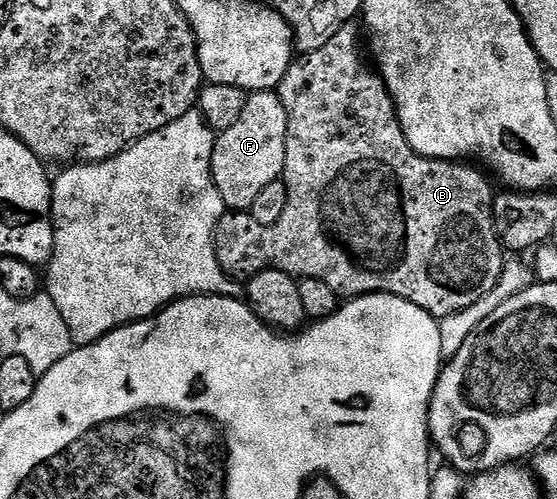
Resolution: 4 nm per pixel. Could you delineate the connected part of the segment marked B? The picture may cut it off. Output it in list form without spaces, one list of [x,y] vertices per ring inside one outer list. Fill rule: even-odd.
[[[350,22],[343,25],[335,34],[335,38],[331,38],[331,42],[327,42],[327,46],[314,52],[298,55],[294,59],[293,65],[287,70],[287,74],[282,78],[279,85],[279,95],[289,119],[287,122],[289,133],[285,139],[285,158],[289,162],[293,162],[293,160],[309,161],[302,168],[295,169],[293,173],[290,171],[284,177],[285,209],[279,222],[275,222],[272,226],[254,224],[252,216],[248,214],[225,214],[229,216],[216,221],[213,247],[217,249],[217,261],[221,264],[221,269],[238,282],[248,281],[249,277],[268,268],[274,268],[294,278],[323,282],[327,286],[331,286],[331,290],[341,298],[356,298],[369,296],[372,292],[386,292],[427,310],[435,318],[455,315],[456,312],[467,310],[469,306],[474,306],[480,299],[483,299],[497,284],[502,271],[502,249],[491,231],[491,209],[495,199],[495,191],[493,192],[492,186],[489,185],[490,177],[480,167],[451,160],[429,160],[410,147],[405,141],[401,124],[397,121],[397,109],[393,107],[381,83],[380,75],[370,65],[369,69],[361,61],[360,52],[361,48],[363,52],[363,44],[362,41],[361,44],[357,41],[355,24]]]

